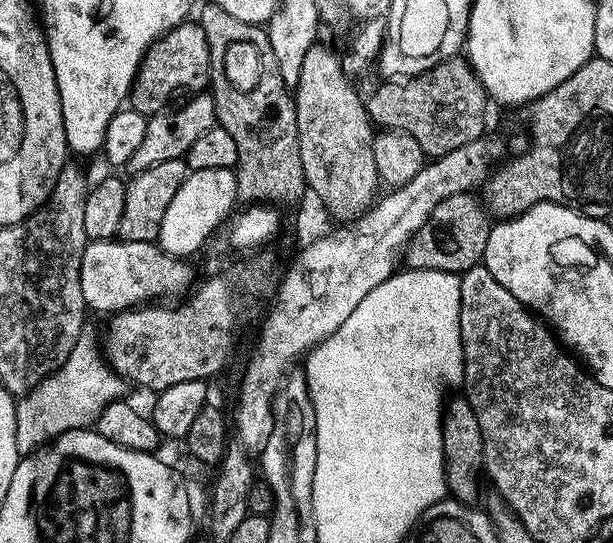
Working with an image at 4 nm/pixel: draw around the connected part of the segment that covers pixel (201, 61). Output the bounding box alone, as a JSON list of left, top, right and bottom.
[133,20,211,102]

